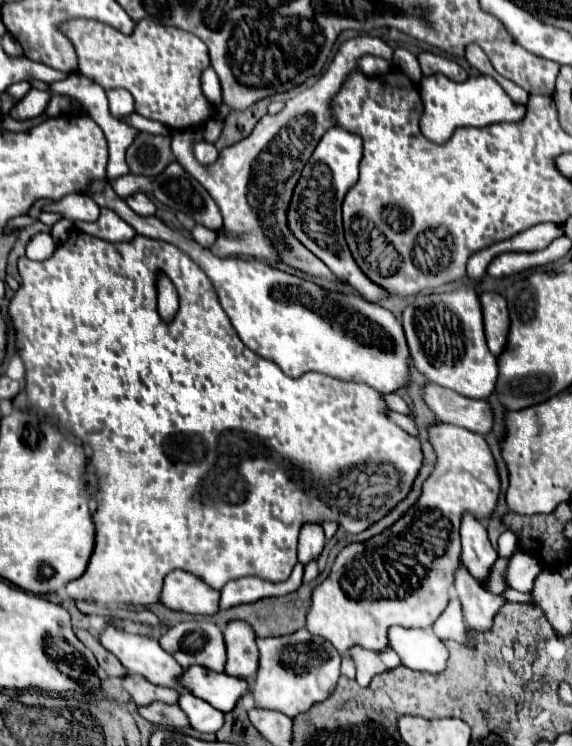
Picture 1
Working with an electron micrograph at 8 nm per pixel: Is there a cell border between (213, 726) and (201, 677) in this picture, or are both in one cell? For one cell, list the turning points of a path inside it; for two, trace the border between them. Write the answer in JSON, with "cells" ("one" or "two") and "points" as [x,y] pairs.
{"cells":"two","points":[[186,691],[194,695],[194,697],[206,701],[206,703],[209,703],[212,707],[225,714]]}

